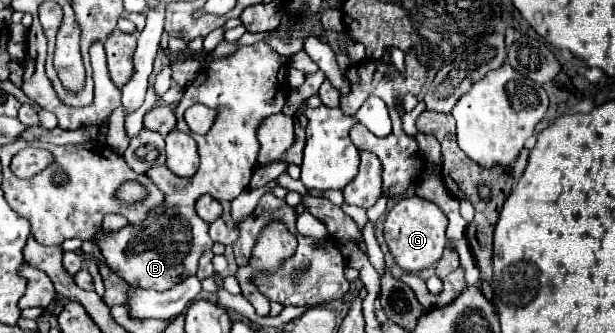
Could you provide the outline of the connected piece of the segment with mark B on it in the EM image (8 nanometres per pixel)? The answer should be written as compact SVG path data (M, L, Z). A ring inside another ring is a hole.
M262 41L240 45L232 55L210 61L198 73L196 81L184 89L184 97L175 109L178 130L191 133L184 120L184 111L194 103L202 103L218 111L212 129L206 135L198 135L200 167L196 175L178 177L170 173L166 165L150 169L148 177L166 195L164 205L156 213L150 213L148 223L128 225L108 237L100 231L96 239L106 265L128 285L166 291L196 273L198 259L202 253L212 249L212 239L208 237L208 223L200 221L194 211L194 203L204 193L220 202L231 202L248 187L258 165L258 127L266 117L280 113L286 103L286 71L288 57L278 55L266 41Z

